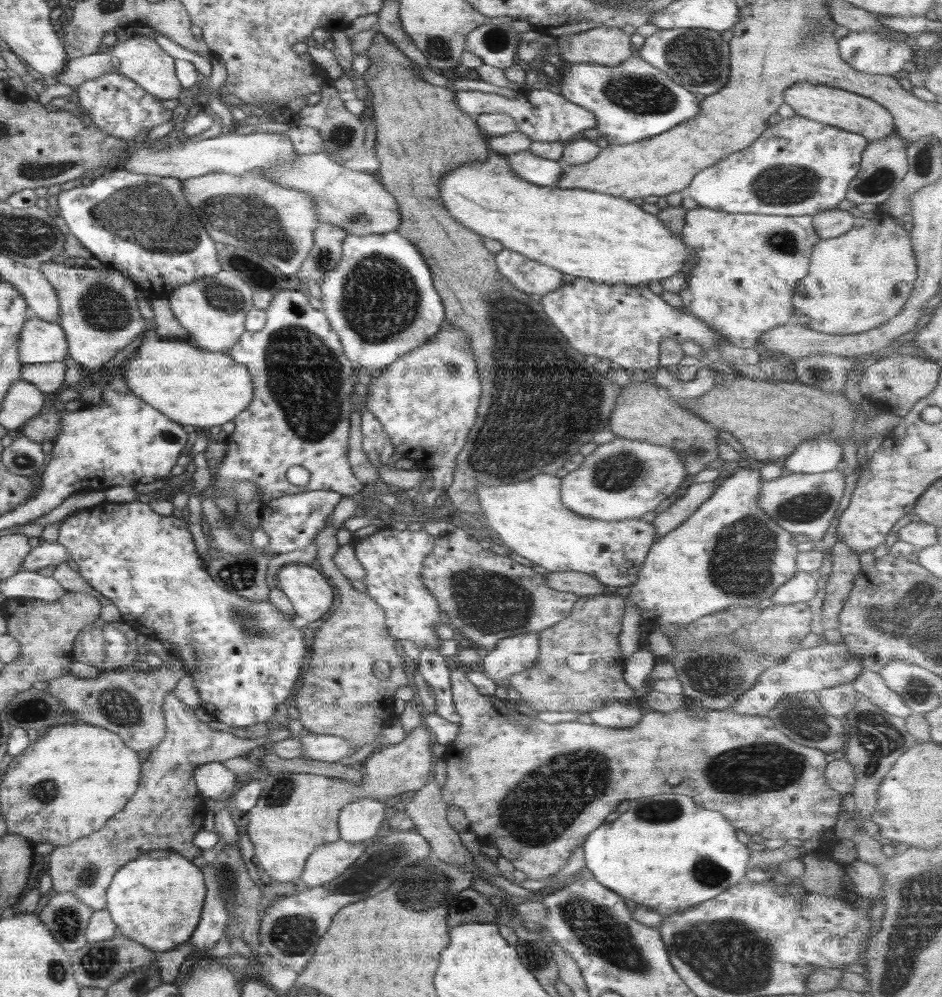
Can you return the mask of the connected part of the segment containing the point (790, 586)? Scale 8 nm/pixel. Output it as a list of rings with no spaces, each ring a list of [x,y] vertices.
[[[797,571],[786,584],[776,589],[771,596],[774,604],[796,604],[810,602],[816,596],[817,577],[814,573]]]

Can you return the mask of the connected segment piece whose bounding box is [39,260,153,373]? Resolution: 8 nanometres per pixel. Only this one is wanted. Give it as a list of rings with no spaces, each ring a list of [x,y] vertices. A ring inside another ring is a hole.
[[[50,260],[39,267],[45,278],[57,289],[60,299],[60,320],[57,324],[65,330],[69,340],[69,358],[76,361],[84,372],[97,373],[106,365],[115,362],[125,354],[133,345],[139,343],[144,334],[153,326],[152,321],[146,320],[138,310],[138,284],[123,277],[117,271],[107,271],[98,264],[80,265],[79,267],[65,266],[63,263]]]

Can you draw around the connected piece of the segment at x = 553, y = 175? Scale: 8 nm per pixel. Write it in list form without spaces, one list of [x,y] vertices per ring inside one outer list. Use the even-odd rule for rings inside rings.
[[[526,150],[508,155],[510,172],[530,184],[553,186],[562,177],[562,167],[557,161],[536,156]]]

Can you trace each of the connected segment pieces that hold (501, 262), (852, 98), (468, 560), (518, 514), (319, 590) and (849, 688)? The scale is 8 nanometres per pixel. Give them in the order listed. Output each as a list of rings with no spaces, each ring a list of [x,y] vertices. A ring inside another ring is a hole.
[[[503,247],[495,255],[497,270],[522,292],[545,295],[563,285],[563,272]]]
[[[801,82],[786,88],[784,102],[794,109],[794,112],[806,118],[824,124],[830,124],[842,130],[855,132],[869,141],[875,141],[895,134],[895,121],[880,103],[867,99],[858,93],[825,84]]]
[[[463,529],[456,532],[448,532],[446,536],[436,538],[432,552],[422,562],[420,577],[424,587],[434,595],[434,599],[440,604],[440,609],[444,610],[450,618],[450,626],[455,630],[460,630],[476,648],[491,651],[500,640],[518,636],[518,634],[528,634],[528,632],[540,632],[545,628],[550,628],[564,620],[579,596],[572,592],[562,592],[548,587],[543,574],[535,572],[532,567],[516,564],[510,557],[505,557],[484,549],[478,543],[478,536],[470,536]]]
[[[546,474],[536,476],[522,484],[480,486],[476,490],[476,495],[484,514],[481,520],[483,526],[486,526],[487,534],[498,536],[508,550],[552,572],[568,570],[584,572],[608,586],[630,586],[636,583],[646,555],[656,540],[654,523],[645,522],[642,517],[606,521],[580,515],[562,504],[560,490],[561,479]]]
[[[315,564],[282,565],[277,574],[278,587],[288,596],[296,615],[314,622],[330,610],[334,602],[334,588]]]
[[[853,682],[824,688],[816,693],[822,707],[834,717],[844,718],[844,716],[854,708],[862,697],[853,686]]]

